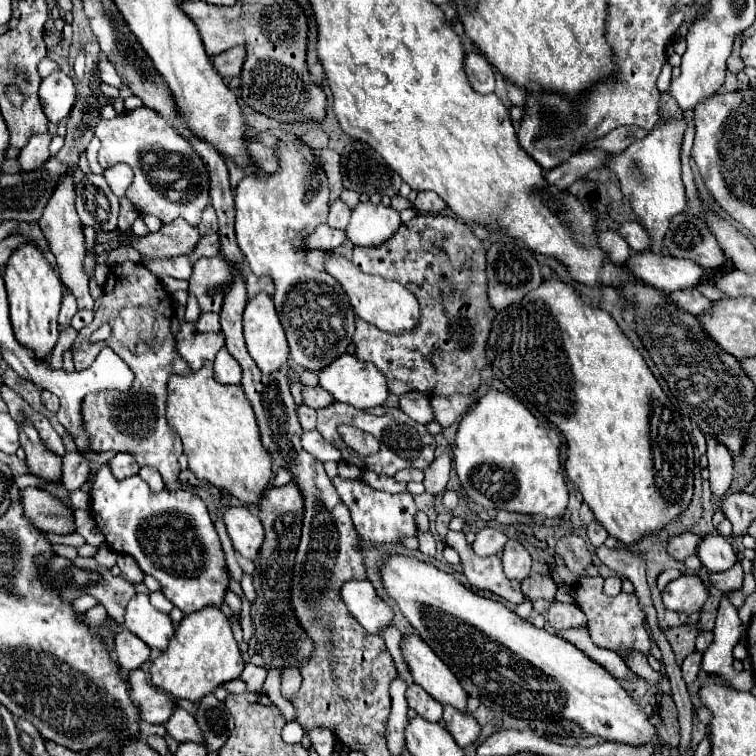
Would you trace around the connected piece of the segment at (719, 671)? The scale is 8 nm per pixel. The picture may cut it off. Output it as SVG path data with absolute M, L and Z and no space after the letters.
M723 595L713 629L715 639L703 653L701 667L707 675L715 675L727 685L741 685L743 691L749 691L755 685L753 677L743 677L733 669L733 647L743 639L745 629L747 625L739 619L737 609L729 603L727 595Z

